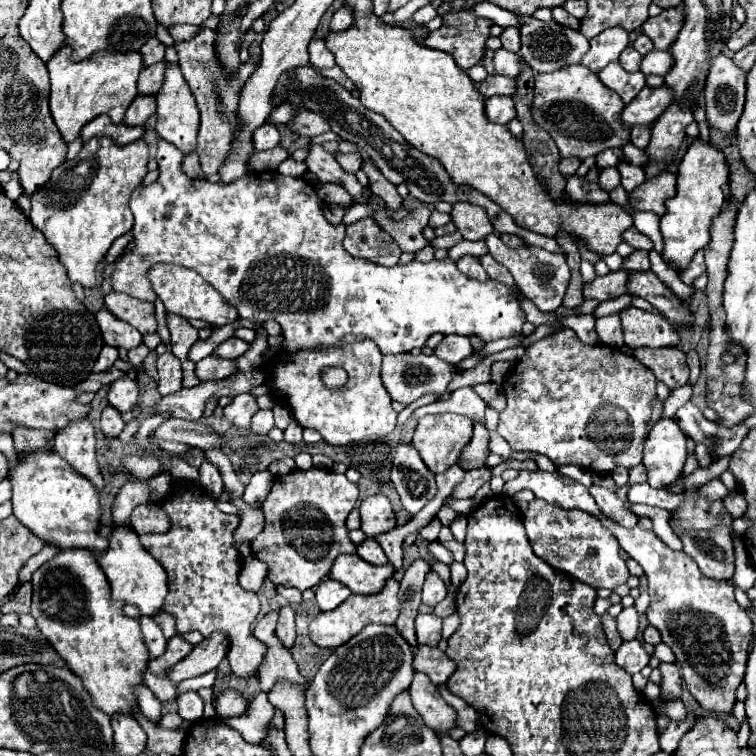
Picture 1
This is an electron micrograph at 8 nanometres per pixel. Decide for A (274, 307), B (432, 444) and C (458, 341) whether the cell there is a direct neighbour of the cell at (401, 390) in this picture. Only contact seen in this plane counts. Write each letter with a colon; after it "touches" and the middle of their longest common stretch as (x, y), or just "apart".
A: touches (396, 353)
B: apart
C: touches (443, 359)

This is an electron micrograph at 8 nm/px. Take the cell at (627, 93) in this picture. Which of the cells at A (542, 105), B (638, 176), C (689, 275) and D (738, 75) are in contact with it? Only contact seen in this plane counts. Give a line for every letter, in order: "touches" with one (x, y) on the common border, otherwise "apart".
A: touches (611, 89)
B: apart
C: apart
D: apart

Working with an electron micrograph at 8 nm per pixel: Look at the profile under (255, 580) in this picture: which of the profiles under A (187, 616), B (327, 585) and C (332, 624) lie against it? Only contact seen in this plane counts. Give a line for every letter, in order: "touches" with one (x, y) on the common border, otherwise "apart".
A: touches (239, 581)
B: apart
C: apart

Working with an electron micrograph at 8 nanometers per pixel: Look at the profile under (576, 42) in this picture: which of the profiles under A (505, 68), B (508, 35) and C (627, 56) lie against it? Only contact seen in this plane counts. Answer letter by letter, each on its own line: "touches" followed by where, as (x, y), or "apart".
A: touches (522, 57)
B: touches (520, 39)
C: apart

